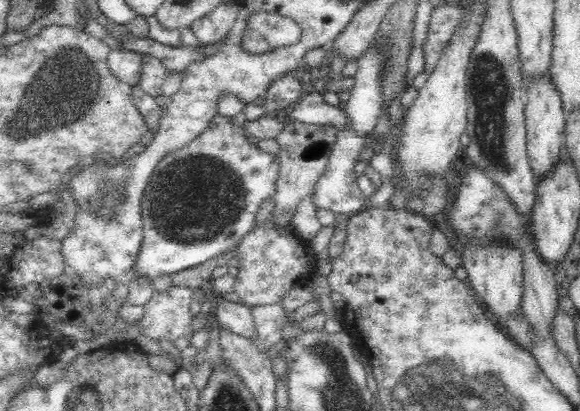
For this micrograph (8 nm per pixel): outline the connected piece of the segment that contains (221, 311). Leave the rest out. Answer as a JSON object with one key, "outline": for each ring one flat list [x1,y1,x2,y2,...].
{"outline":[[220,296,214,303,213,311,220,321,219,328,230,330,250,342,258,339,251,307,236,301,233,297]]}

